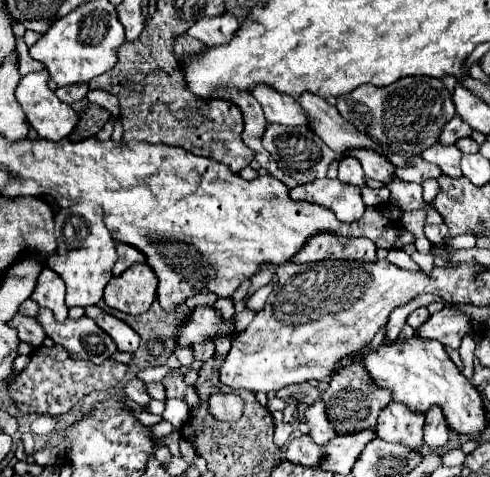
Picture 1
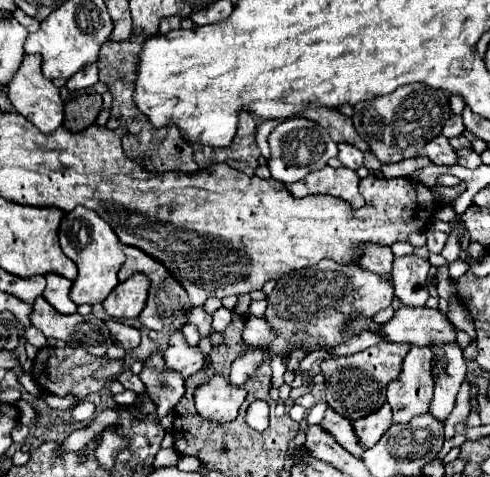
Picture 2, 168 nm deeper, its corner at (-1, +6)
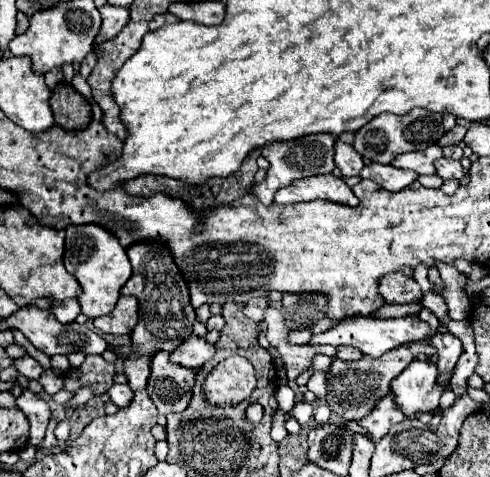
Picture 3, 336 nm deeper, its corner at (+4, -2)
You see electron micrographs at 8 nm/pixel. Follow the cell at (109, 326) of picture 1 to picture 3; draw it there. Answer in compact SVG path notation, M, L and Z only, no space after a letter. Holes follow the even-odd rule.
M156 352L152 356L146 392L156 404L158 414L166 416L172 412L182 412L188 406L194 374L194 370L172 364L168 360L168 352Z

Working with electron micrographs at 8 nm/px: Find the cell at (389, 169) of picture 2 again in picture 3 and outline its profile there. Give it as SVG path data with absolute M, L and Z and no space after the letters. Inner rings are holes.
M366 164L362 168L360 176L370 178L380 188L392 190L392 192L406 188L408 184L412 184L418 178L418 174L412 170L402 170L402 168L394 168L394 166L386 166L386 164Z

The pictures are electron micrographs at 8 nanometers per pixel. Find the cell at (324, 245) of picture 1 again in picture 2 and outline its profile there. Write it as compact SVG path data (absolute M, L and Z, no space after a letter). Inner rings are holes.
M369 244L363 248L365 254L359 256L359 266L363 266L365 270L371 270L379 276L385 276L385 280L391 280L391 270L393 270L393 252L391 248L385 246L377 246L377 244Z

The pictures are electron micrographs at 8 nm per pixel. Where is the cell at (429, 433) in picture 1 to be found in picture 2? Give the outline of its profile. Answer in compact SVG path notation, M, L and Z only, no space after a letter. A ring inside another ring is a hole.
M449 342L449 344L431 344L435 358L443 360L443 374L437 374L435 378L435 398L431 402L429 412L445 422L449 412L455 406L455 396L459 392L459 386L463 384L463 380L467 378L467 366L463 360L463 350L459 348L457 342Z

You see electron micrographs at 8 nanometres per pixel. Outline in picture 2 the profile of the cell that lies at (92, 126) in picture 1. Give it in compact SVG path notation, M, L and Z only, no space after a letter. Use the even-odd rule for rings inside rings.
M79 94L65 104L65 122L63 126L71 132L81 132L91 126L103 106L99 94Z

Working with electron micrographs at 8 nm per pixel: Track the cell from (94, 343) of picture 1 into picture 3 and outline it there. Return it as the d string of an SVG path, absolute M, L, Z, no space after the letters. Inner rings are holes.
M26 306L26 308L20 308L18 312L14 312L10 318L4 320L4 328L18 328L38 350L42 350L48 356L70 354L70 352L82 352L82 354L90 356L90 354L102 354L108 348L106 340L100 334L96 334L94 330L90 330L88 326L78 324L78 322L60 324L58 320L54 320L54 316L48 310L40 310L36 306Z

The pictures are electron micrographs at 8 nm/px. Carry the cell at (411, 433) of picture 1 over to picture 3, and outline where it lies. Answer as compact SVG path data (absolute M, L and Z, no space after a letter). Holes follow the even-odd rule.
M414 360L396 380L392 380L390 392L404 416L416 418L420 412L436 410L444 390L436 386L436 366L424 360Z

